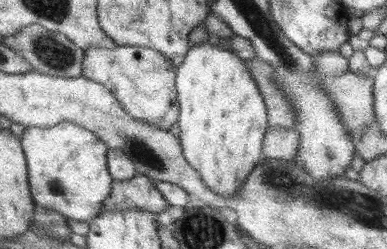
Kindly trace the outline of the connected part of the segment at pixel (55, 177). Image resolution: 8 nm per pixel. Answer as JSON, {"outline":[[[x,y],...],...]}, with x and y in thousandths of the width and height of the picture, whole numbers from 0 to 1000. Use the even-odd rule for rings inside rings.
{"outline":[[[165,486],[129,514],[67,510],[52,570],[70,643],[70,711],[88,819],[137,835],[191,884],[230,892],[253,867],[269,803],[284,787],[292,715],[276,675],[279,594],[240,530]]]}

